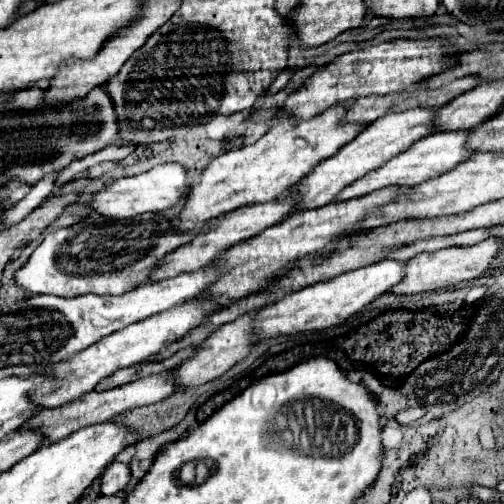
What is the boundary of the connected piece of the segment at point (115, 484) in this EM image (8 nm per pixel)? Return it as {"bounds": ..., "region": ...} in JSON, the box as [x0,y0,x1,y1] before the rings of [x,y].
{"bounds":[102,460,130,496],"region":[[[116,460],[102,474],[102,496],[116,496],[120,490],[126,488],[128,482],[130,482],[128,464],[122,464]]]}

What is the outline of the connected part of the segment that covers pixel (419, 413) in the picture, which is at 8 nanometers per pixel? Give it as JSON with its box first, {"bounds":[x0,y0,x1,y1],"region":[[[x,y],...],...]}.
{"bounds":[396,408,424,426],"region":[[[408,408],[408,410],[404,410],[404,412],[400,412],[400,414],[396,416],[396,422],[402,424],[402,426],[408,426],[408,424],[416,422],[416,420],[422,418],[422,416],[424,416],[424,410],[422,410],[422,408]]]}

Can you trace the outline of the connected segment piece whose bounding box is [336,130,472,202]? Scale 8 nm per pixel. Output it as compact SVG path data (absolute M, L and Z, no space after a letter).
M454 130L454 132L434 132L430 136L426 136L424 140L420 140L418 144L414 144L412 148L408 148L406 152L402 152L400 156L394 156L392 160L388 160L386 164L382 164L380 168L368 172L366 176L362 176L360 180L354 180L352 184L348 184L338 196L336 200L344 202L344 200L352 200L364 194L370 194L374 190L386 188L386 186L394 186L394 184L402 184L402 186L416 186L422 184L424 180L432 180L436 176L442 176L444 172L448 172L450 168L456 168L456 164L464 162L468 156L472 156L472 148L468 148L468 140L470 140L472 130Z

